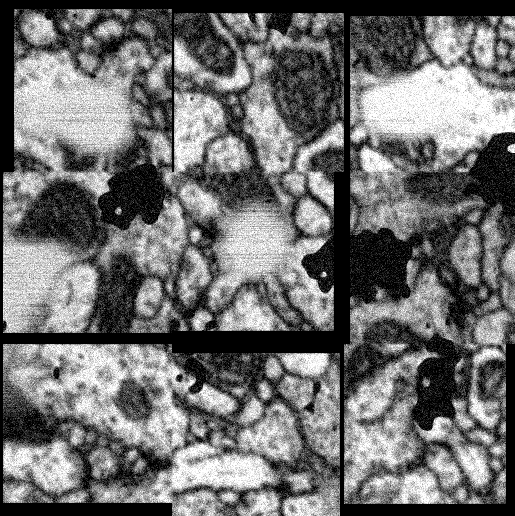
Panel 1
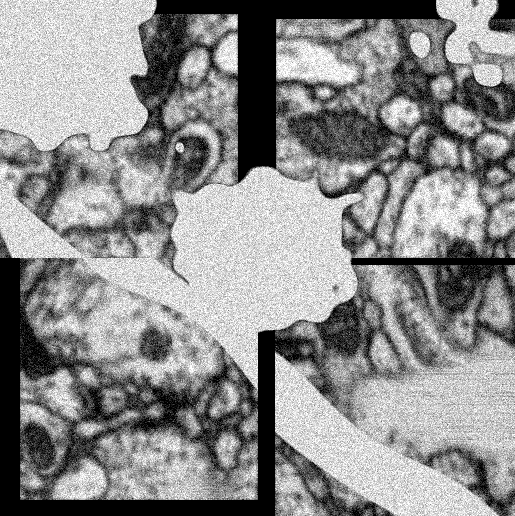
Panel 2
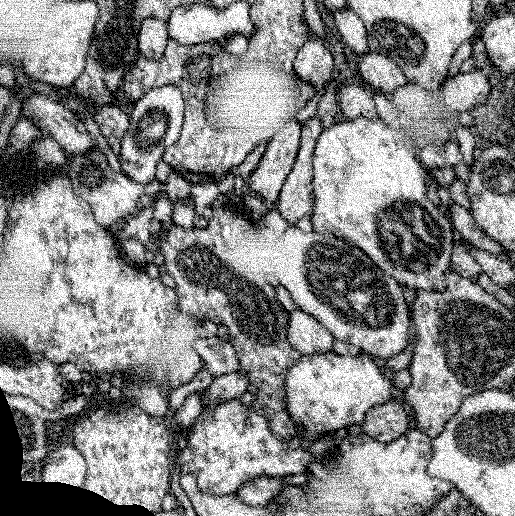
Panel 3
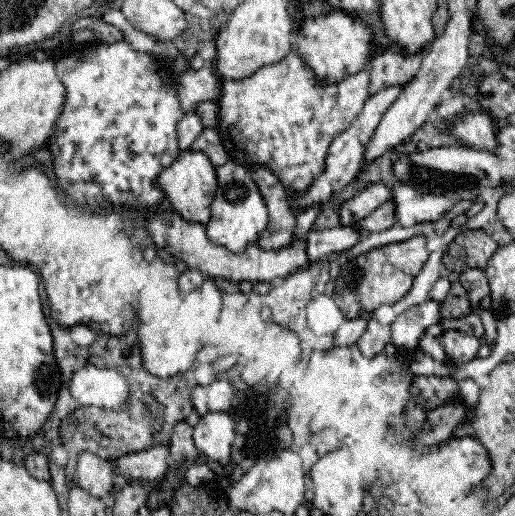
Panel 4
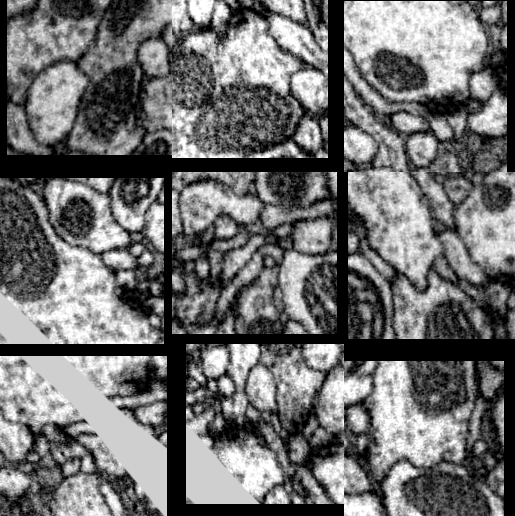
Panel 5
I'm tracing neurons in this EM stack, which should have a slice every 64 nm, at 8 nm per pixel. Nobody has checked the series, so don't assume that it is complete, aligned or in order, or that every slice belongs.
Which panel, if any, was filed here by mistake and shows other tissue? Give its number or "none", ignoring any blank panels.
4

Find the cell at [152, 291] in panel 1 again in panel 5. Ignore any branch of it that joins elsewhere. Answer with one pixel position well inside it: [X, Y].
[154, 56]

